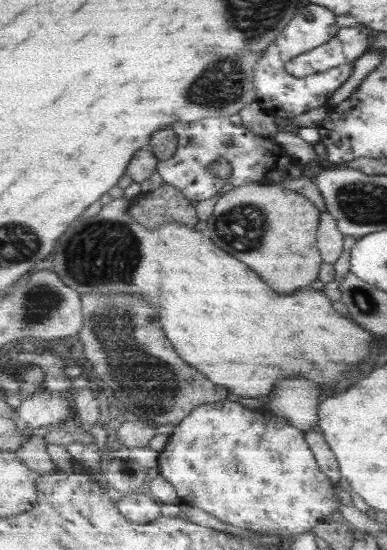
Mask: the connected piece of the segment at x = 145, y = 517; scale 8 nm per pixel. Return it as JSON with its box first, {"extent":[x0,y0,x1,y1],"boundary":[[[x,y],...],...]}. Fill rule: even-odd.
{"extent":[117,490,162,524],"boundary":[[[147,490],[138,494],[123,495],[117,502],[120,512],[138,524],[146,524],[160,518],[162,514],[161,504],[153,499]]]}

